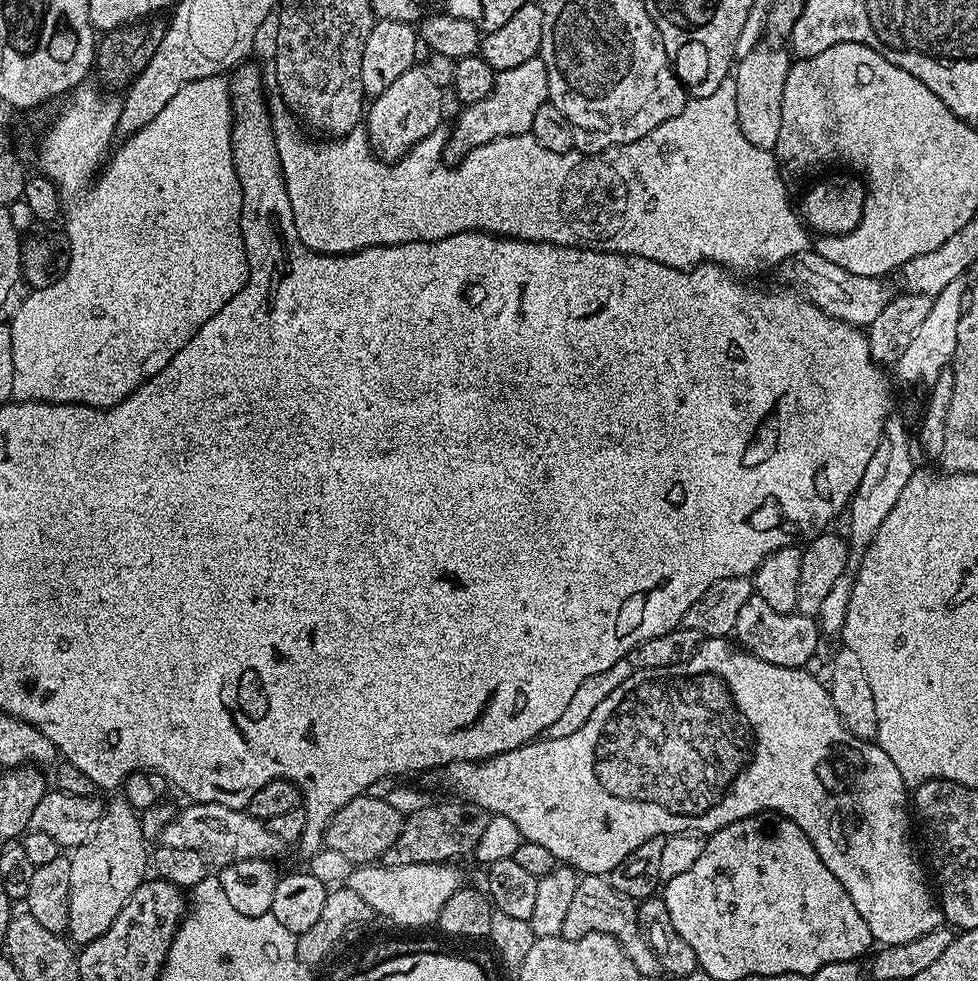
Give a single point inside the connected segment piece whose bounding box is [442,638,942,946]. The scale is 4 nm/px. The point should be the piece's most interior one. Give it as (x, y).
(695, 747)

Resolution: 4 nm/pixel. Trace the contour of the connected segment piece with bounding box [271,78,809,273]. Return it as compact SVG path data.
M732 78L724 80L722 86L718 86L718 90L714 90L714 94L710 94L710 98L689 99L682 114L670 118L670 122L662 122L662 126L650 130L650 134L629 144L602 148L588 154L592 156L583 156L579 150L551 152L538 146L538 142L531 134L500 136L496 140L486 142L459 157L458 162L453 163L456 164L453 168L447 164L447 162L449 163L446 159L448 132L443 127L434 130L434 134L422 138L422 142L413 146L401 160L389 162L381 160L373 152L372 143L368 140L368 133L363 127L358 126L353 132L348 132L339 138L316 139L320 141L307 140L304 137L305 129L301 127L296 117L287 110L279 111L271 113L272 133L276 136L278 158L282 166L286 190L290 194L294 222L300 231L300 240L304 245L312 252L321 252L327 256L345 256L351 252L374 246L389 248L395 244L405 244L406 242L434 242L463 232L486 232L490 236L499 236L509 240L529 240L539 244L557 244L563 248L589 248L595 252L617 252L623 256L641 256L677 270L691 270L698 264L711 262L740 273L748 272L751 268L764 268L767 264L778 266L791 252L809 247L809 233L806 231L794 204L788 201L788 188L784 185L783 178L780 177L781 165L769 149L759 148L746 142L746 134L742 134L742 126L738 126L736 81Z

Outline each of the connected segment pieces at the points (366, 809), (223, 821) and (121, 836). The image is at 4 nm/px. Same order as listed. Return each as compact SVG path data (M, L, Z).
M369 794L354 798L342 806L342 810L328 816L328 827L324 830L324 848L337 851L348 858L353 866L367 866L377 863L402 834L406 816L394 810L390 802Z
M195 802L181 807L176 817L162 830L159 843L163 846L174 846L174 850L194 850L202 854L209 866L222 869L227 864L243 860L273 858L286 852L286 846L278 834L270 834L267 823L254 818L246 810L218 806L217 804L198 804Z
M127 800L107 801L104 812L96 824L87 844L79 844L70 852L70 914L67 935L71 943L83 946L94 942L106 930L110 922L118 918L118 910L126 906L130 894L146 879L146 841L140 829L137 809Z

